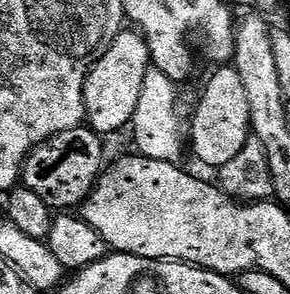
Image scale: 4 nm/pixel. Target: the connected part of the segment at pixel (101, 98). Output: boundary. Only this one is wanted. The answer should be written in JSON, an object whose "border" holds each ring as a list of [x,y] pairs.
{"border":[[[121,31],[108,48],[100,54],[88,70],[88,78],[84,80],[84,116],[89,129],[101,135],[116,133],[119,129],[127,130],[132,124],[132,116],[138,107],[138,95],[142,95],[142,83],[146,79],[152,65],[152,56],[148,50],[146,39],[138,31]]]}

